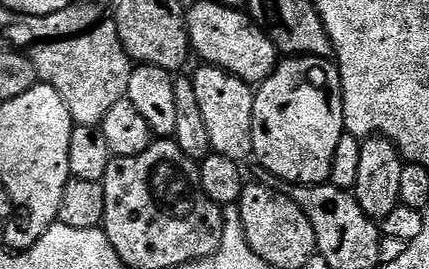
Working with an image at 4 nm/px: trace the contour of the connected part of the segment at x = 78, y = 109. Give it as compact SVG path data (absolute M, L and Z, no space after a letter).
M104 19L94 29L87 33L80 33L78 37L43 41L35 50L30 50L29 56L39 81L53 87L53 91L57 91L61 99L65 99L65 107L69 107L69 115L76 125L102 126L105 115L109 115L109 110L127 96L133 62L121 43L114 20Z

